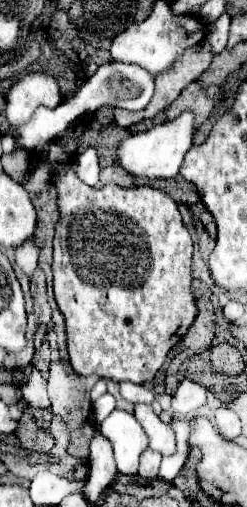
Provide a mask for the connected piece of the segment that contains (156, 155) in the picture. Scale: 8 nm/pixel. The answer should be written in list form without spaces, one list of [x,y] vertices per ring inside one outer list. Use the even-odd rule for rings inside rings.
[[[191,110],[181,112],[175,120],[167,120],[163,124],[153,126],[151,130],[145,130],[145,132],[139,132],[139,134],[125,138],[117,148],[117,156],[119,156],[117,162],[127,172],[137,174],[137,176],[175,178],[179,174],[179,168],[181,168],[185,154],[193,146],[193,138],[195,138],[195,114]]]

